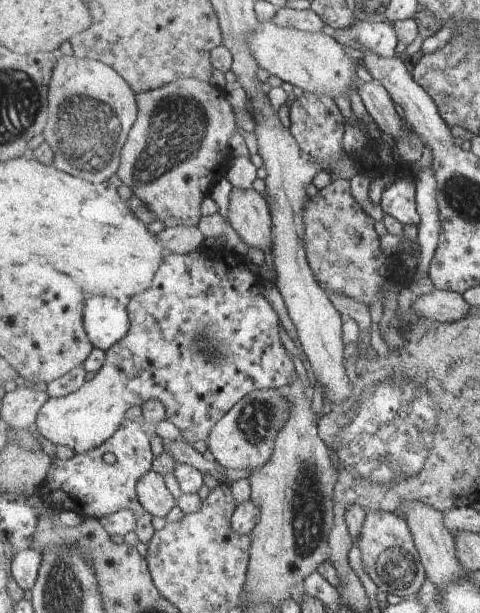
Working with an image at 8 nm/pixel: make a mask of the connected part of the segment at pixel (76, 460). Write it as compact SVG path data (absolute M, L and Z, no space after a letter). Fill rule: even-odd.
M124 420L114 437L103 445L103 449L99 447L97 450L75 454L69 460L53 461L46 485L42 485L36 495L51 503L55 509L64 507L85 518L101 519L120 510L130 510L134 512L138 522L136 533L139 541L148 545L156 531L153 531L151 525L153 516L140 503L137 487L141 479L152 471L155 458L155 453L151 451L151 443L147 443L147 437L141 437L140 421ZM107 453L116 456L113 464L105 460Z

